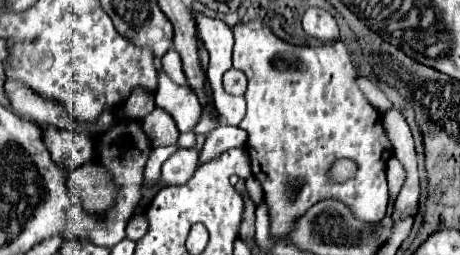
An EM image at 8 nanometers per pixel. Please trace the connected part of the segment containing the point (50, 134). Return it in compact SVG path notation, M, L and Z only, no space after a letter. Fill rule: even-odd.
M18 114L18 116L42 126L42 142L44 142L46 150L50 152L54 164L58 164L66 170L74 170L94 158L96 152L94 152L92 136L88 136L84 132L68 132L68 130L56 128L46 122L38 122L38 120L22 116L22 114Z

